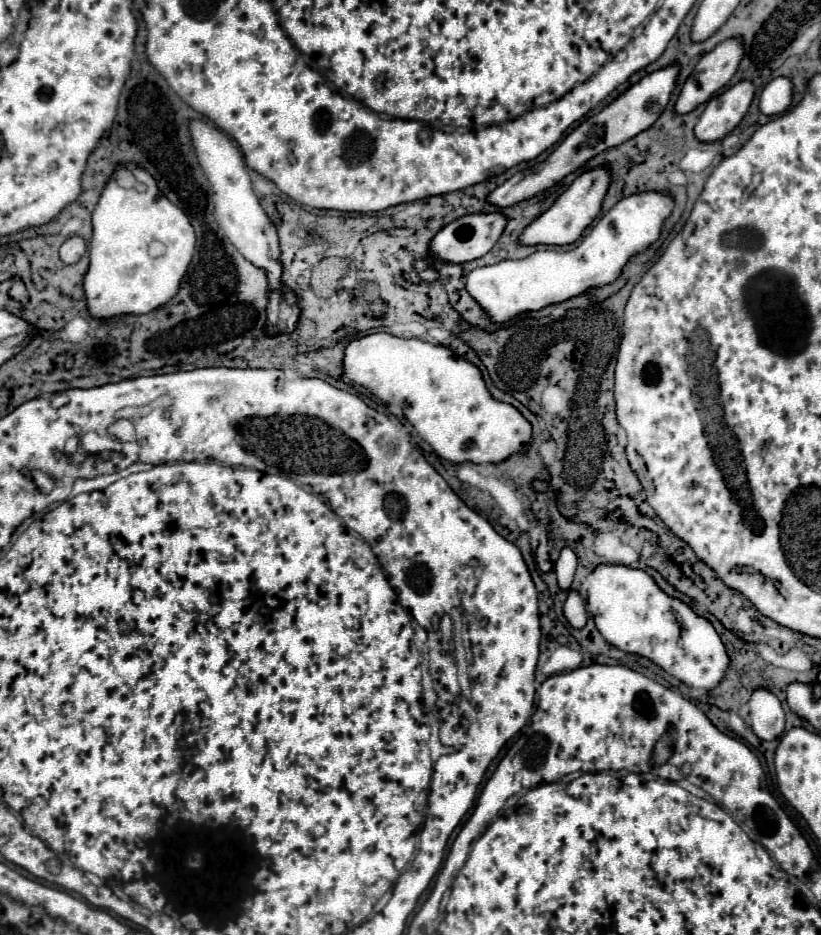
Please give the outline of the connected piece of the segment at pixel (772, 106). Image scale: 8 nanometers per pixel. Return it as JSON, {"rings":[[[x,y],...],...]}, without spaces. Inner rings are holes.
{"rings":[[[785,76],[773,78],[761,92],[761,112],[767,116],[783,114],[791,106],[793,98],[793,82]]]}

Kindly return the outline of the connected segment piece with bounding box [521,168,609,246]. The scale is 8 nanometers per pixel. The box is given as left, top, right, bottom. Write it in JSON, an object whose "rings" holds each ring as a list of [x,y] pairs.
{"rings":[[[593,168],[583,172],[565,192],[563,196],[557,198],[557,202],[543,212],[537,220],[533,220],[525,232],[521,234],[521,244],[557,244],[557,246],[565,246],[565,244],[573,244],[575,240],[581,238],[583,230],[595,220],[595,216],[601,210],[601,200],[605,198],[609,188],[609,172],[605,168]]]}

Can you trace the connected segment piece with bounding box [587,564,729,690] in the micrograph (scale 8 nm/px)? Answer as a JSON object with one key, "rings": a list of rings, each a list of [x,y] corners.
{"rings":[[[623,564],[595,566],[595,570],[587,578],[587,610],[593,614],[597,630],[611,646],[653,660],[665,672],[669,672],[671,676],[675,676],[677,680],[685,682],[691,688],[705,688],[705,690],[715,688],[729,668],[729,656],[725,644],[721,642],[713,624],[701,618],[699,614],[695,614],[691,606],[687,606],[679,598],[667,596],[645,570],[639,568],[635,570]]]}

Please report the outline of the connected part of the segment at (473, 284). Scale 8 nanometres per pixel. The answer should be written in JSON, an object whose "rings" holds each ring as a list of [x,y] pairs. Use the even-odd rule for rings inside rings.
{"rings":[[[651,190],[619,200],[573,250],[539,250],[523,260],[503,260],[493,266],[475,268],[467,276],[467,292],[479,302],[491,322],[503,324],[523,312],[535,312],[549,304],[565,302],[589,288],[601,288],[621,276],[629,258],[647,250],[659,240],[665,220],[671,216],[675,200]]]}

